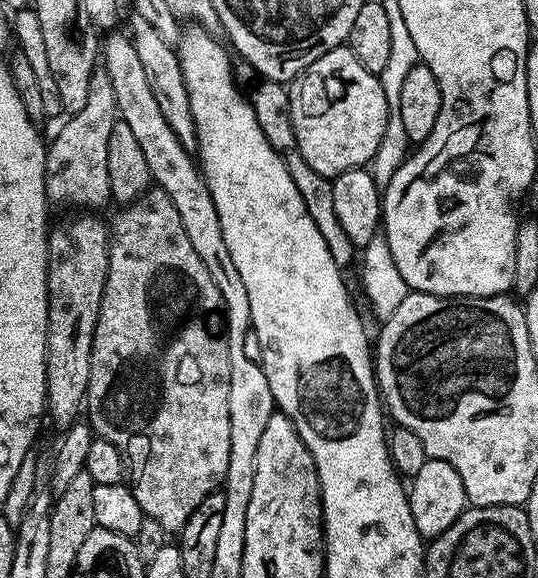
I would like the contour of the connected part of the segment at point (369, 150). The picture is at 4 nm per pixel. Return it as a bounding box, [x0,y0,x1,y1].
[288,46,388,178]

